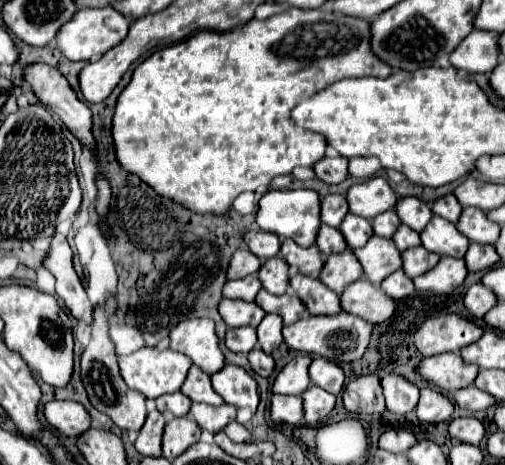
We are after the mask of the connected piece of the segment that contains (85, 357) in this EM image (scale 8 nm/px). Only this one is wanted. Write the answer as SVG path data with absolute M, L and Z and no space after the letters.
M107 299L103 303L103 307L97 307L95 309L95 315L93 315L93 325L91 325L91 343L87 345L87 349L83 351L81 355L81 381L87 389L87 395L89 395L89 401L91 405L109 415L111 421L123 429L123 431L139 431L145 423L145 417L147 417L147 411L145 411L145 397L139 395L137 391L131 391L125 383L123 383L123 377L119 375L119 367L117 367L117 355L115 355L115 345L113 341L109 339L107 335L107 321L109 317L115 313L115 299Z

